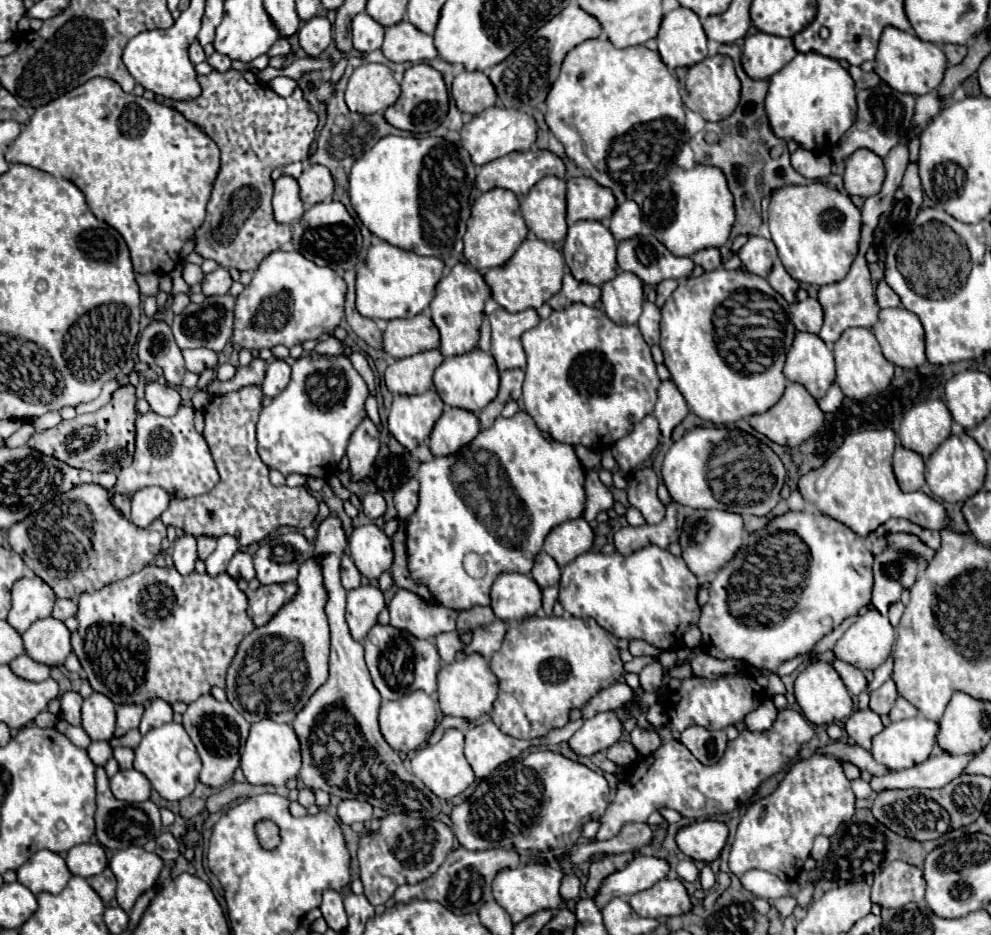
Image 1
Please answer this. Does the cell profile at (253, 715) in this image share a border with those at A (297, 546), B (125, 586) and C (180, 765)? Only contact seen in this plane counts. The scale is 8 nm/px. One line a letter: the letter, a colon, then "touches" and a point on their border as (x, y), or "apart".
A: touches (299, 567)
B: touches (234, 655)
C: apart

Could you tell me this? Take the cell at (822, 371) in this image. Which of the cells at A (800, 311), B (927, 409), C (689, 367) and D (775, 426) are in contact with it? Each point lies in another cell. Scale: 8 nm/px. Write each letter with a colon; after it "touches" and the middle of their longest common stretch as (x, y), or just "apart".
A: touches (808, 331)
B: apart
C: touches (786, 357)
D: touches (805, 388)

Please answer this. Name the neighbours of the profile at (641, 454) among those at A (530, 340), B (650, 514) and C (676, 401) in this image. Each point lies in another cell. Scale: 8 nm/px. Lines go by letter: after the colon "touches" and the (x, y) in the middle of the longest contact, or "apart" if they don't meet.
A: touches (631, 429)
B: touches (635, 468)
C: touches (659, 427)

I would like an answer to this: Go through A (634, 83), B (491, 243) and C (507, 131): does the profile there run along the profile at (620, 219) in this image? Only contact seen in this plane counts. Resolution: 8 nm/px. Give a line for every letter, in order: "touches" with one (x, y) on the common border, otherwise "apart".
A: touches (625, 200)
B: apart
C: apart

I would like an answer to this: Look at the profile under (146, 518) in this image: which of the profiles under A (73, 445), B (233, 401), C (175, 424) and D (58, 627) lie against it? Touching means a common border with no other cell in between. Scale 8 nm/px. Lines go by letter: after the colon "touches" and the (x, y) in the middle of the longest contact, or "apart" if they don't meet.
A: apart
B: touches (167, 506)
C: touches (149, 486)
D: apart

